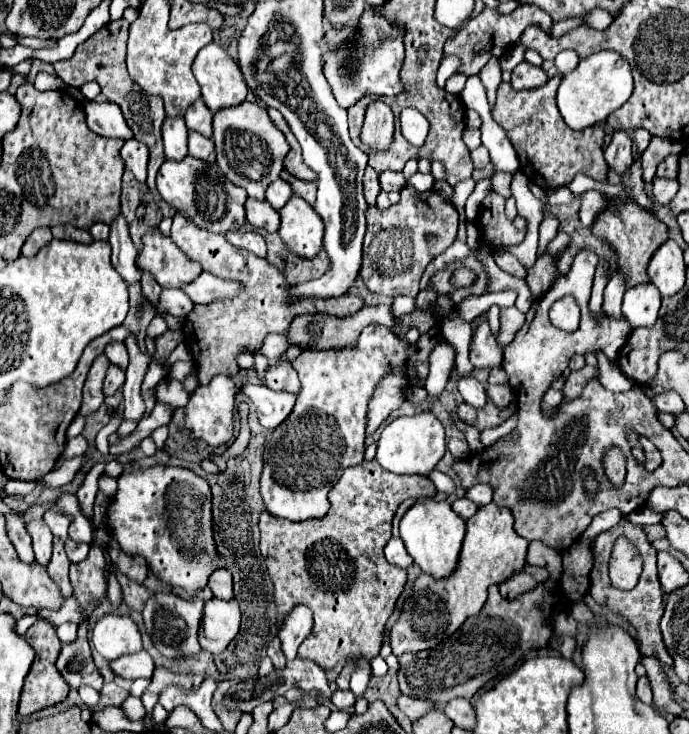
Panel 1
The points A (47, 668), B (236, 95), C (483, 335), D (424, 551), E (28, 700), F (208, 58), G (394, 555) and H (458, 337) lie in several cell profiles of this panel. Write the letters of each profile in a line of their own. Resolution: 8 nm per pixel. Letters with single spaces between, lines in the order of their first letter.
A E
B F
C
D
G
H

